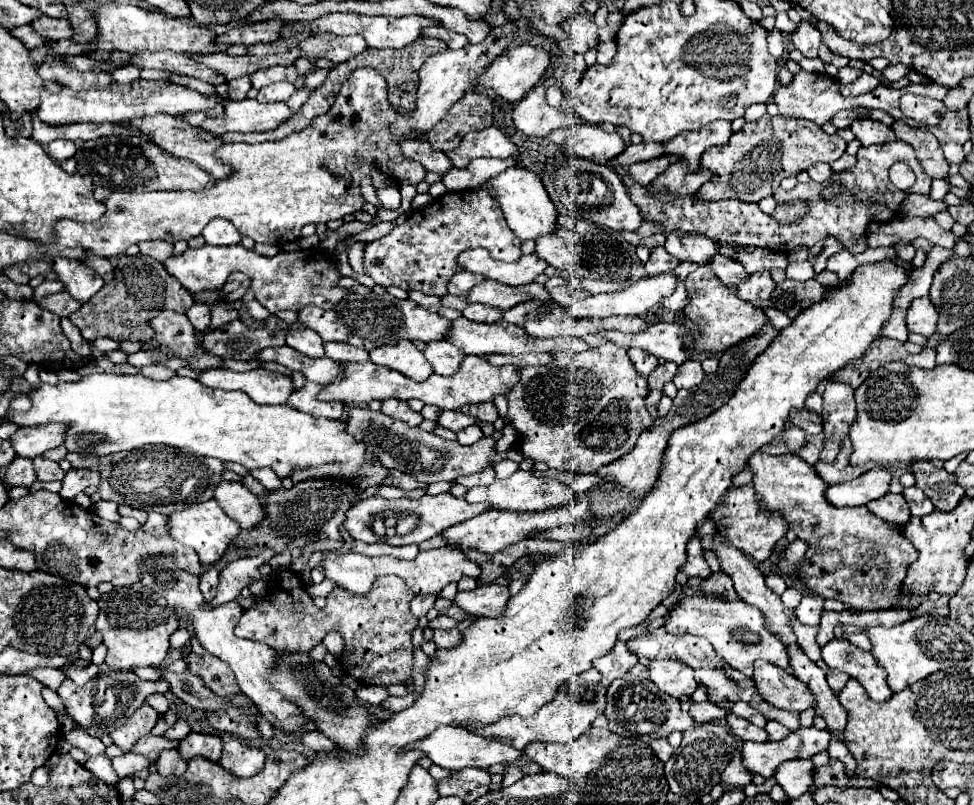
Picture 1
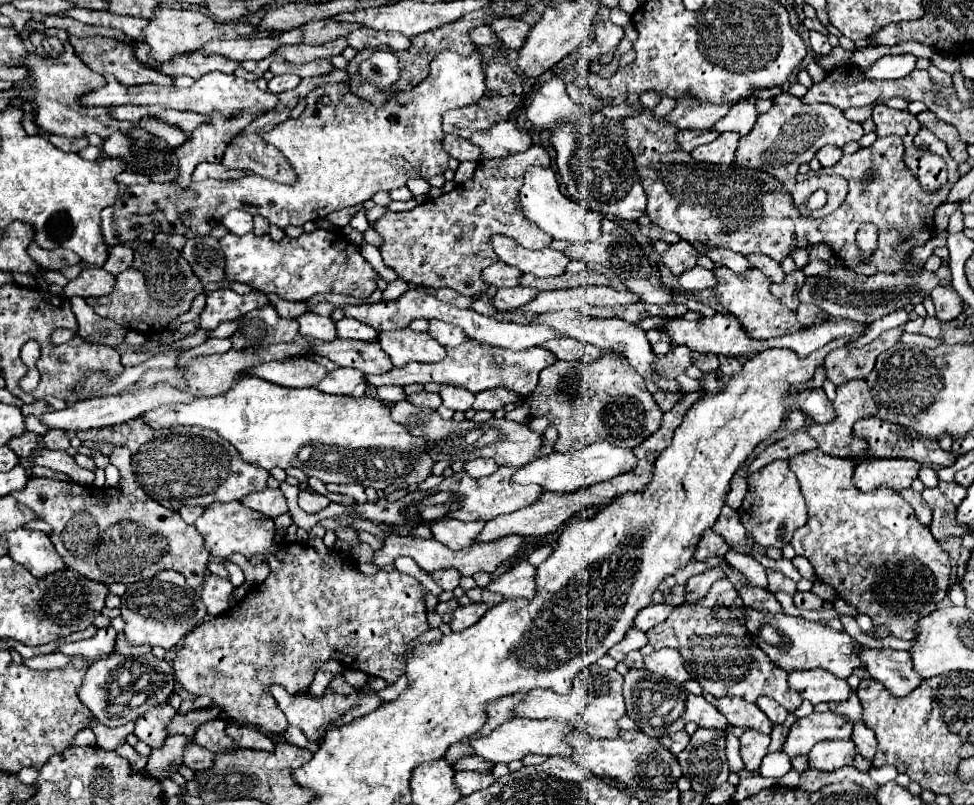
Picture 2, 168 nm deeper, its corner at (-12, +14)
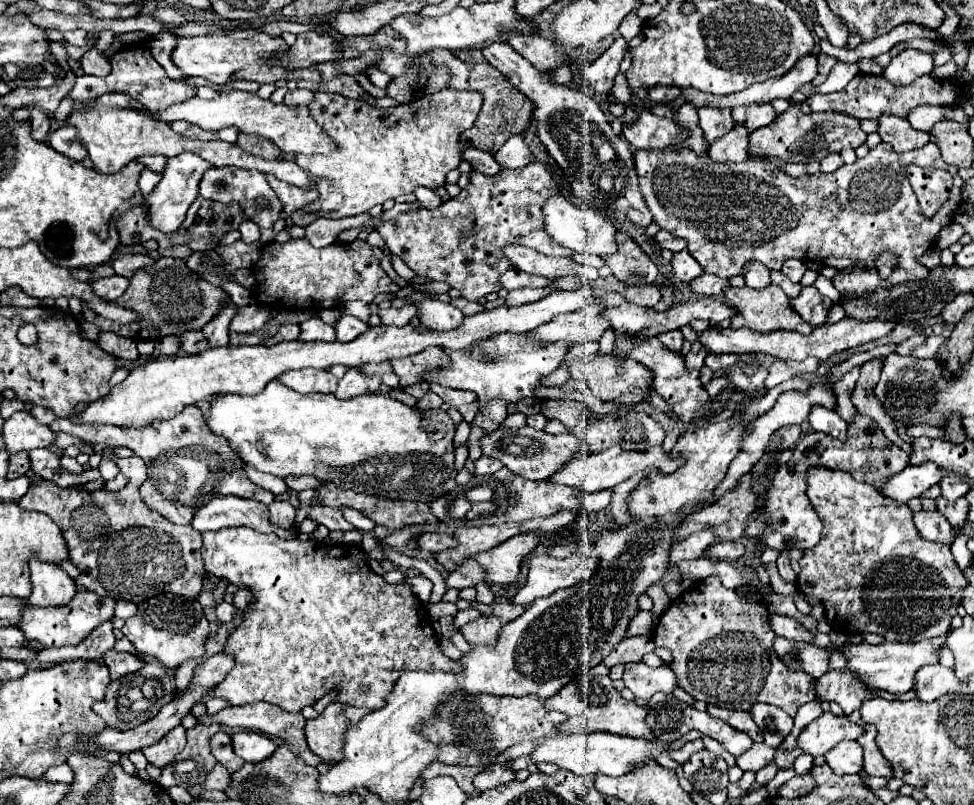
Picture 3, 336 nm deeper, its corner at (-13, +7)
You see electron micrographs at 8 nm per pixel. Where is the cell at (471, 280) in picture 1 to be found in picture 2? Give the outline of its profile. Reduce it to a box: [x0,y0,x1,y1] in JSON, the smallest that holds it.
[481,262,521,288]

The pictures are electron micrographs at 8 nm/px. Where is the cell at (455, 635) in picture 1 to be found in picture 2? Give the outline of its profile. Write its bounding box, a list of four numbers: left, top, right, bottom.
[451,604,489,632]

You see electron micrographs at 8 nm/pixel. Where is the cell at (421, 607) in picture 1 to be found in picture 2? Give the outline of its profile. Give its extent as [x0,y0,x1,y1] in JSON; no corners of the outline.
[431,568,461,590]

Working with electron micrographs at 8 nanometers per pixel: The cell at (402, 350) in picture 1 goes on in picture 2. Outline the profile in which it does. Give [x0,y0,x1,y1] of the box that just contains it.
[379,328,445,368]

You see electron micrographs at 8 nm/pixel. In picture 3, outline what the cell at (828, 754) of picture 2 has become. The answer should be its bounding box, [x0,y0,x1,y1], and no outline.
[824,741,864,775]

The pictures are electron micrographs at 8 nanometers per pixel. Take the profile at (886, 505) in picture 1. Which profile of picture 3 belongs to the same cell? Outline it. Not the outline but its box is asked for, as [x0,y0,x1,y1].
[914,511,954,545]

